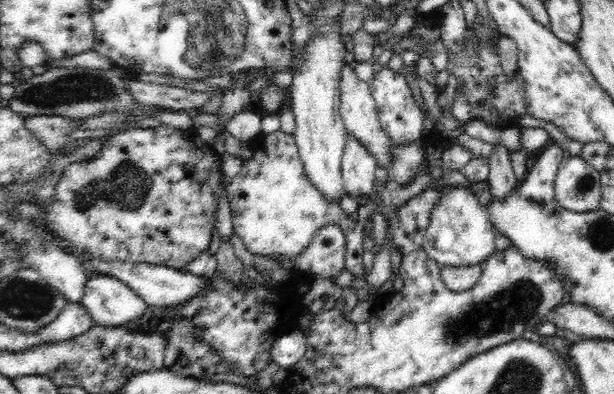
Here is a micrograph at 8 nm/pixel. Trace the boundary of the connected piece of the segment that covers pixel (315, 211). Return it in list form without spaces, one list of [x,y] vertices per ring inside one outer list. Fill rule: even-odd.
[[[271,128],[264,132],[264,138],[256,142],[256,152],[248,161],[244,161],[241,171],[231,178],[225,188],[230,204],[230,216],[234,234],[254,257],[278,262],[294,262],[304,250],[314,242],[318,230],[335,224],[336,228],[346,236],[346,230],[354,230],[354,222],[342,209],[339,201],[328,199],[306,174],[294,136],[288,136],[279,128]]]

